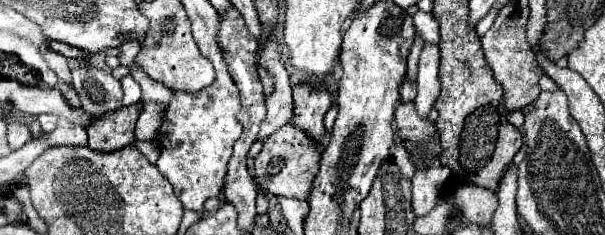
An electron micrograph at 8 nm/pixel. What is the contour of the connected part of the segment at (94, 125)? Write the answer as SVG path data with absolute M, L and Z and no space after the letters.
M129 105L105 113L105 117L93 117L89 121L89 147L95 151L123 149L135 141L133 129L141 113L141 105Z

